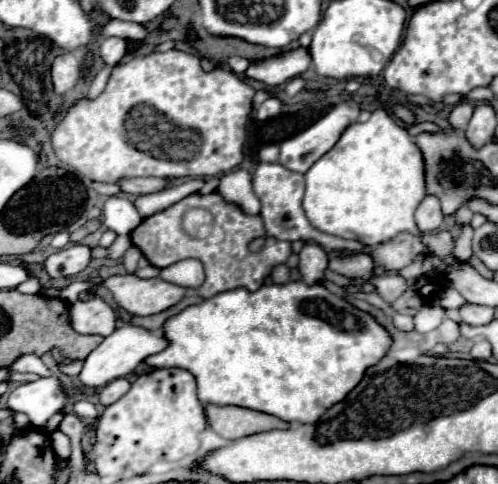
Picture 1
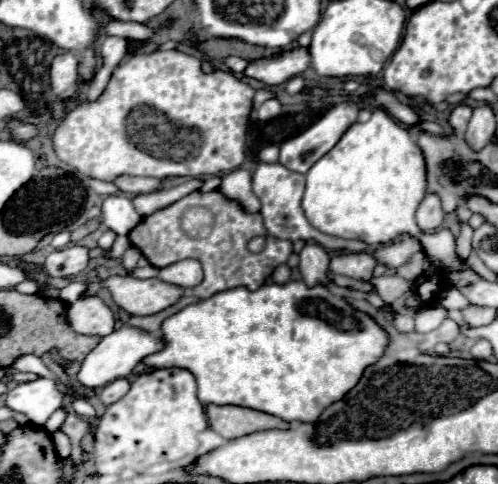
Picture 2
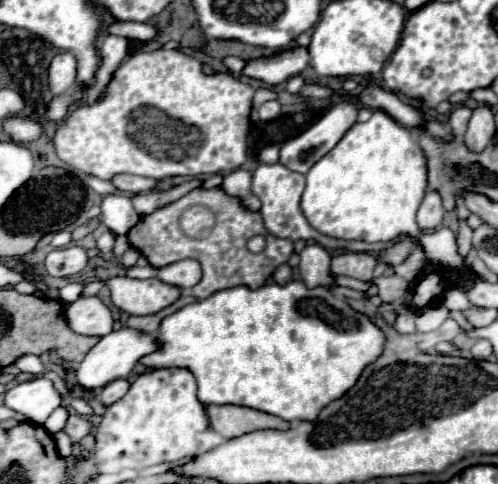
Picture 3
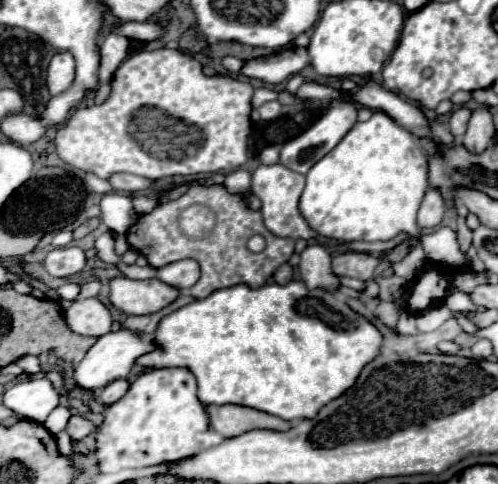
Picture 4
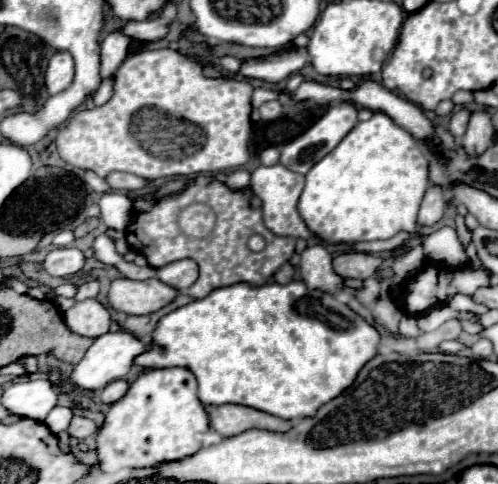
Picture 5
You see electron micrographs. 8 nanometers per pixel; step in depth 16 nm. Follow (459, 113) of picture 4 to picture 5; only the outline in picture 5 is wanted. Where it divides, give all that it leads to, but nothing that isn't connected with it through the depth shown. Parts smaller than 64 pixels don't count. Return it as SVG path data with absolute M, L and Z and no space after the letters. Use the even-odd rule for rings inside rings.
M458 110L458 112L452 114L452 118L450 118L450 134L454 138L462 138L464 136L466 126L468 126L468 118L470 118L468 110Z

